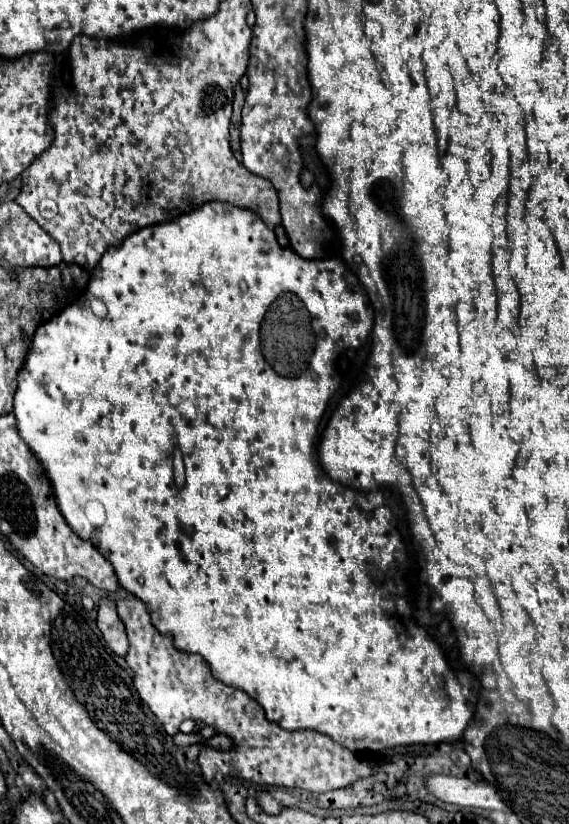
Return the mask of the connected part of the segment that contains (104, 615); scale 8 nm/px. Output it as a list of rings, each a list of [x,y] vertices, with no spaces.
[[[101,599],[99,603],[99,615],[97,615],[97,627],[101,629],[107,645],[117,653],[125,655],[129,649],[125,627],[117,615],[115,603],[111,599]]]

